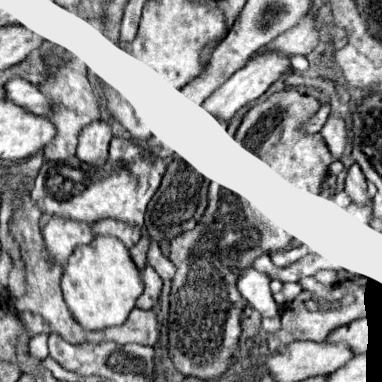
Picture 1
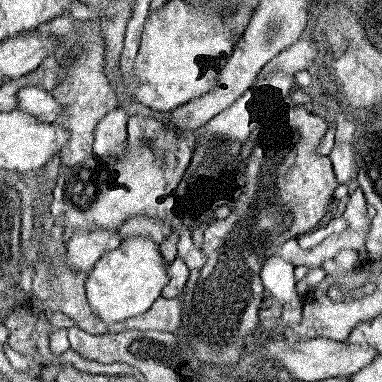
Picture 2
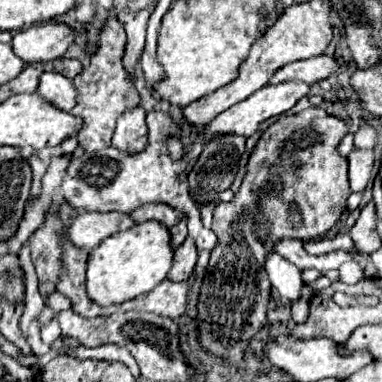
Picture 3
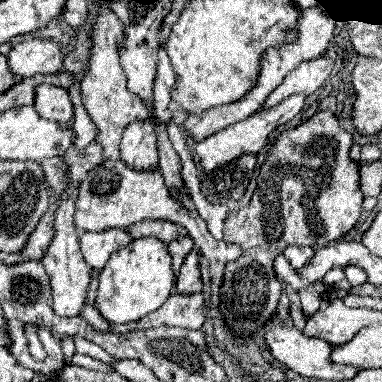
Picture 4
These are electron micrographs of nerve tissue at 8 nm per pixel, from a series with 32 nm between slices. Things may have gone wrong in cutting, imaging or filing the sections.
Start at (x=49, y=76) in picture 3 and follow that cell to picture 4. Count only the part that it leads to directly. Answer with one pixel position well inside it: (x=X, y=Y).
(x=53, y=102)

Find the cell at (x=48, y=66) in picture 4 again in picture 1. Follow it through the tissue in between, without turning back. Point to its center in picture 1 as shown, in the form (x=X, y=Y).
(x=2, y=48)

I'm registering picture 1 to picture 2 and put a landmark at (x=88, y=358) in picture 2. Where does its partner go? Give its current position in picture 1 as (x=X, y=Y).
(x=67, y=368)

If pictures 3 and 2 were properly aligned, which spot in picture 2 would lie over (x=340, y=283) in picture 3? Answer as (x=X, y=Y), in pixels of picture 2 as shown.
(x=334, y=272)

